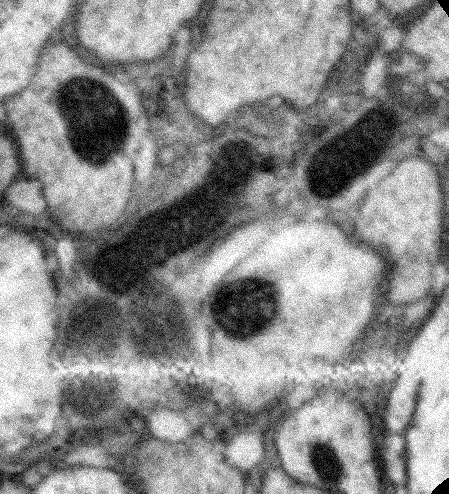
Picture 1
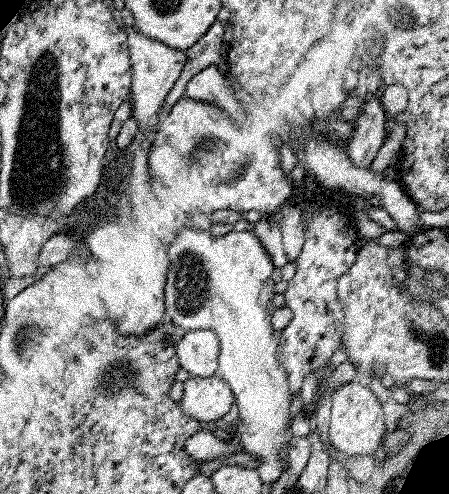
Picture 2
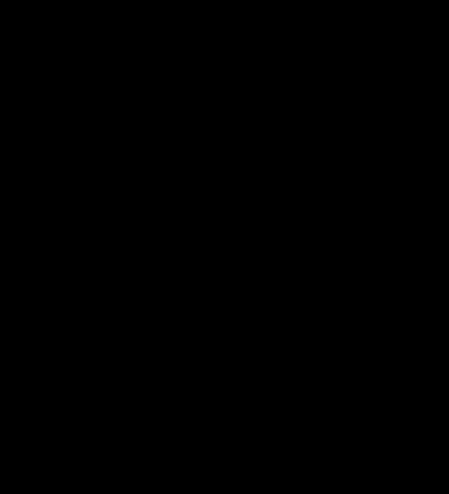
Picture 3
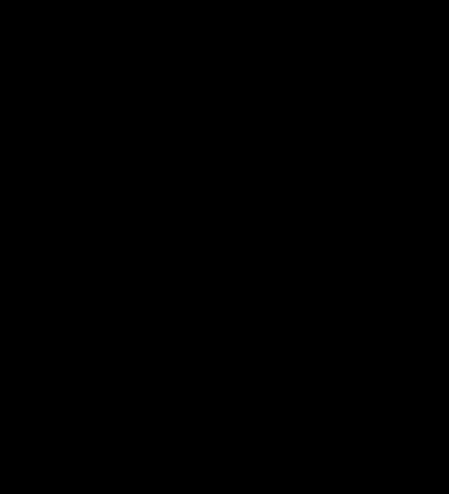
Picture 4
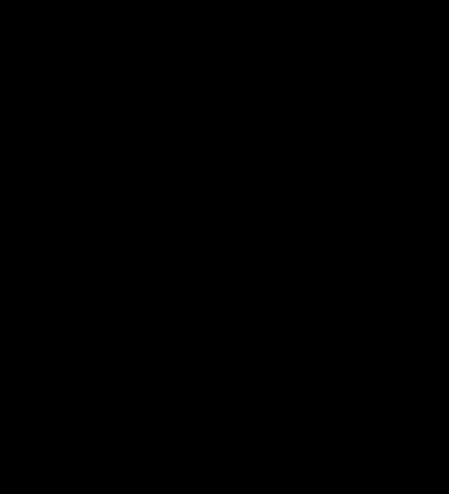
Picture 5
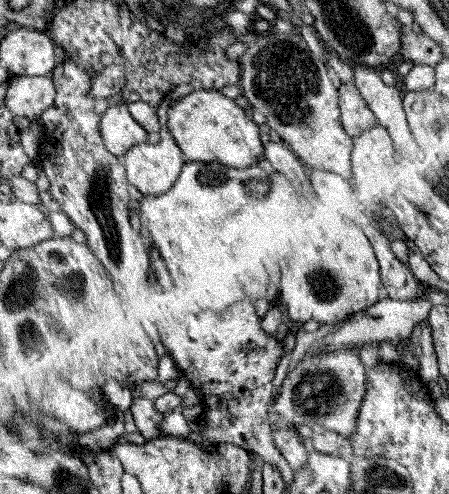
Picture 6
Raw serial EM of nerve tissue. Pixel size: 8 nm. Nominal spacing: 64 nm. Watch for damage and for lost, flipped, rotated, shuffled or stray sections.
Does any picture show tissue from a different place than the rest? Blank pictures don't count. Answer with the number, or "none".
1

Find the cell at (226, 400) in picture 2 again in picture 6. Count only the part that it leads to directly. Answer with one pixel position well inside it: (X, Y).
(118, 130)

